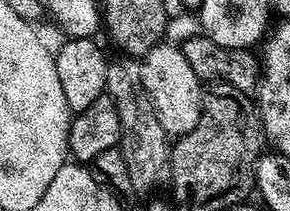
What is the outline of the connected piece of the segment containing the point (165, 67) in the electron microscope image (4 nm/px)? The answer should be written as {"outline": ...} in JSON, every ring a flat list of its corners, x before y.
{"outline":[[178,45,154,46,142,59,143,83,151,103,155,105,157,120,161,120,161,128,165,128,168,136,178,136,193,132,197,128,197,120,203,107,204,87,193,68,189,66,182,49]]}

